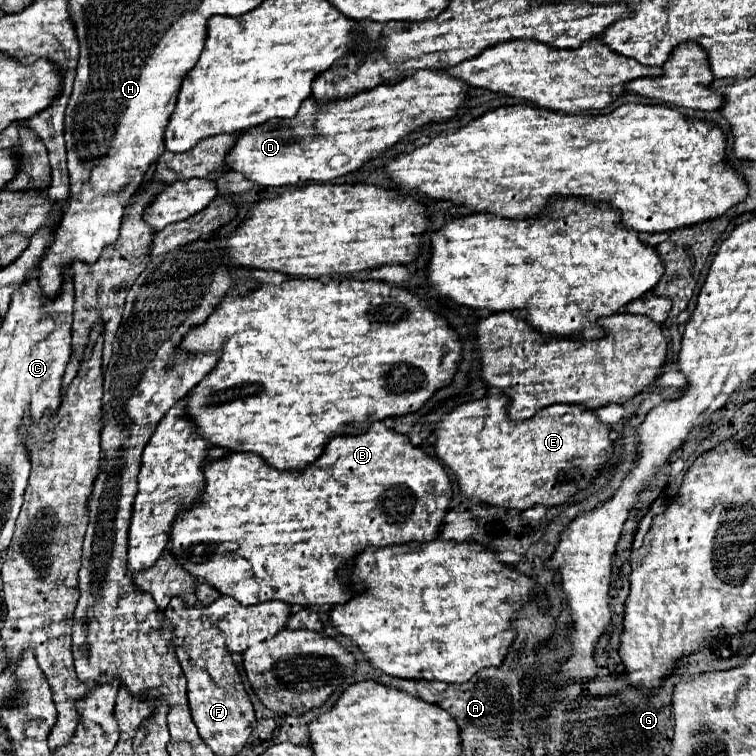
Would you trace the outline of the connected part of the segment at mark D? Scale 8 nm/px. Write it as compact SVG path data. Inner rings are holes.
M423 69L395 85L377 85L375 89L361 91L347 99L319 103L315 97L307 97L301 103L297 115L293 119L287 119L287 125L283 119L273 119L263 125L241 131L235 145L229 149L225 157L225 167L245 175L249 181L259 183L263 187L301 187L309 183L327 183L335 177L359 169L365 161L381 155L387 147L395 145L401 137L409 135L411 131L423 125L451 119L465 101L467 89L469 85L455 77L449 77L445 71Z

